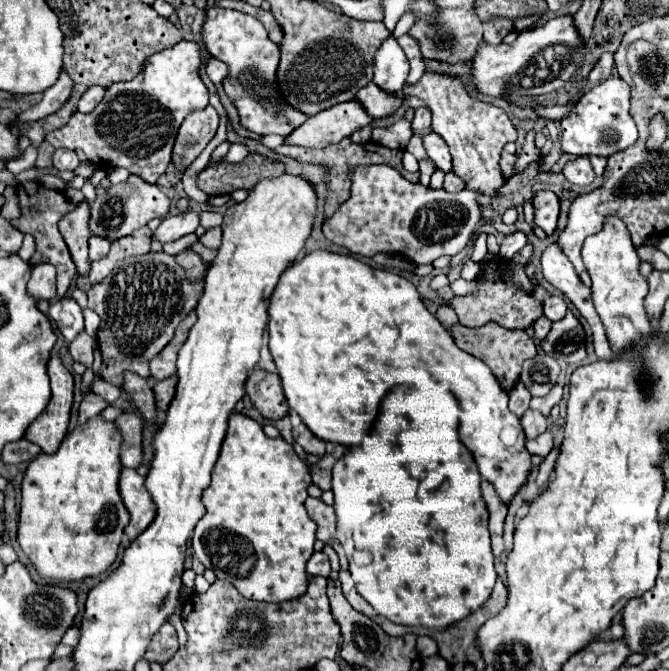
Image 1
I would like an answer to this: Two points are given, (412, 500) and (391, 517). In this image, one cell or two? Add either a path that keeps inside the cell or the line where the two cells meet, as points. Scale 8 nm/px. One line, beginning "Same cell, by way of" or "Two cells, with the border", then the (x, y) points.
Same cell, by way of (401, 508)

